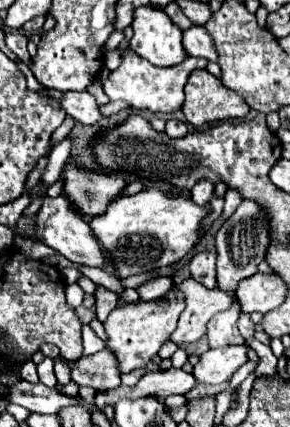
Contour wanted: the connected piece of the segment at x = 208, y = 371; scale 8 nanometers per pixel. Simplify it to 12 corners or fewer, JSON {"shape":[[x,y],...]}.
{"shape":[[249,345],[209,349],[193,375],[223,383],[247,363]]}

